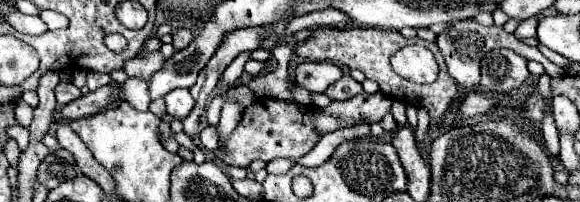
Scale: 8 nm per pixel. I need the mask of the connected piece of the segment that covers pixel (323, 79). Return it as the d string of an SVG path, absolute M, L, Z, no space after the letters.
M302 62L296 68L294 80L308 92L324 92L342 76L344 76L342 68L332 62Z

